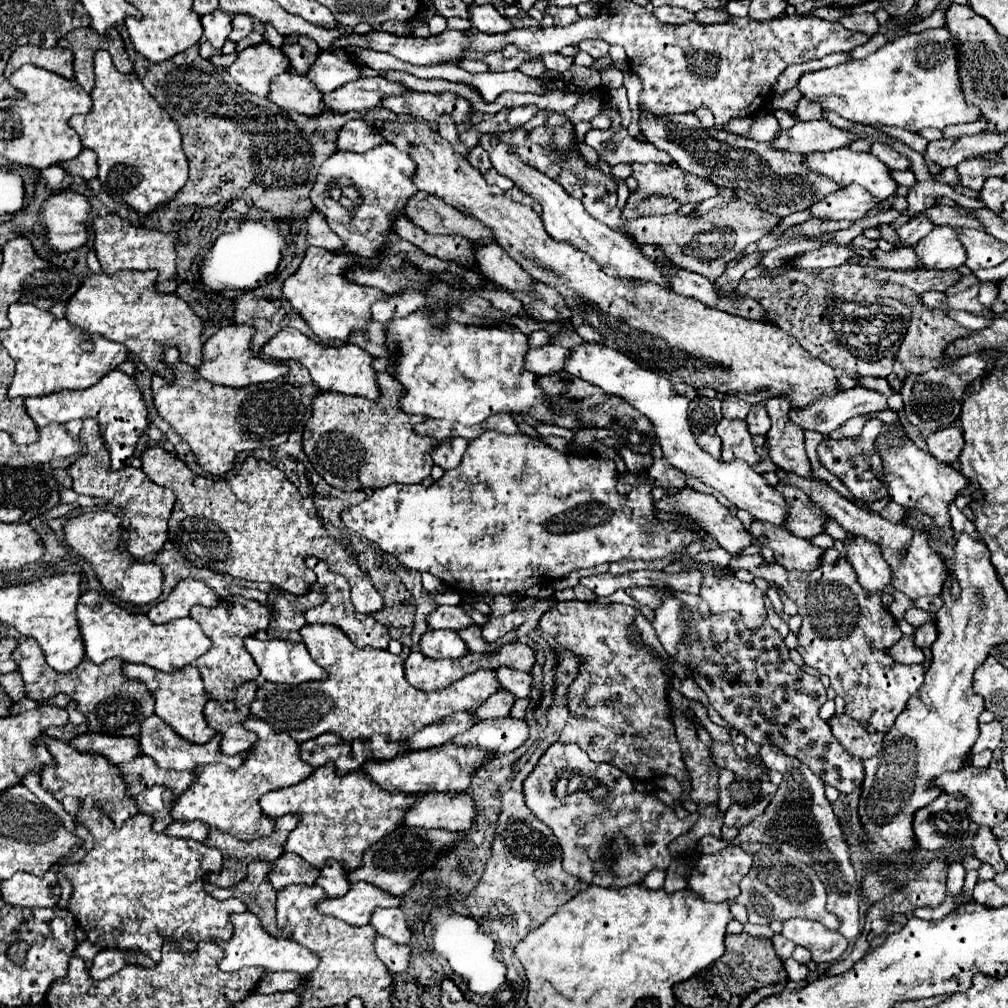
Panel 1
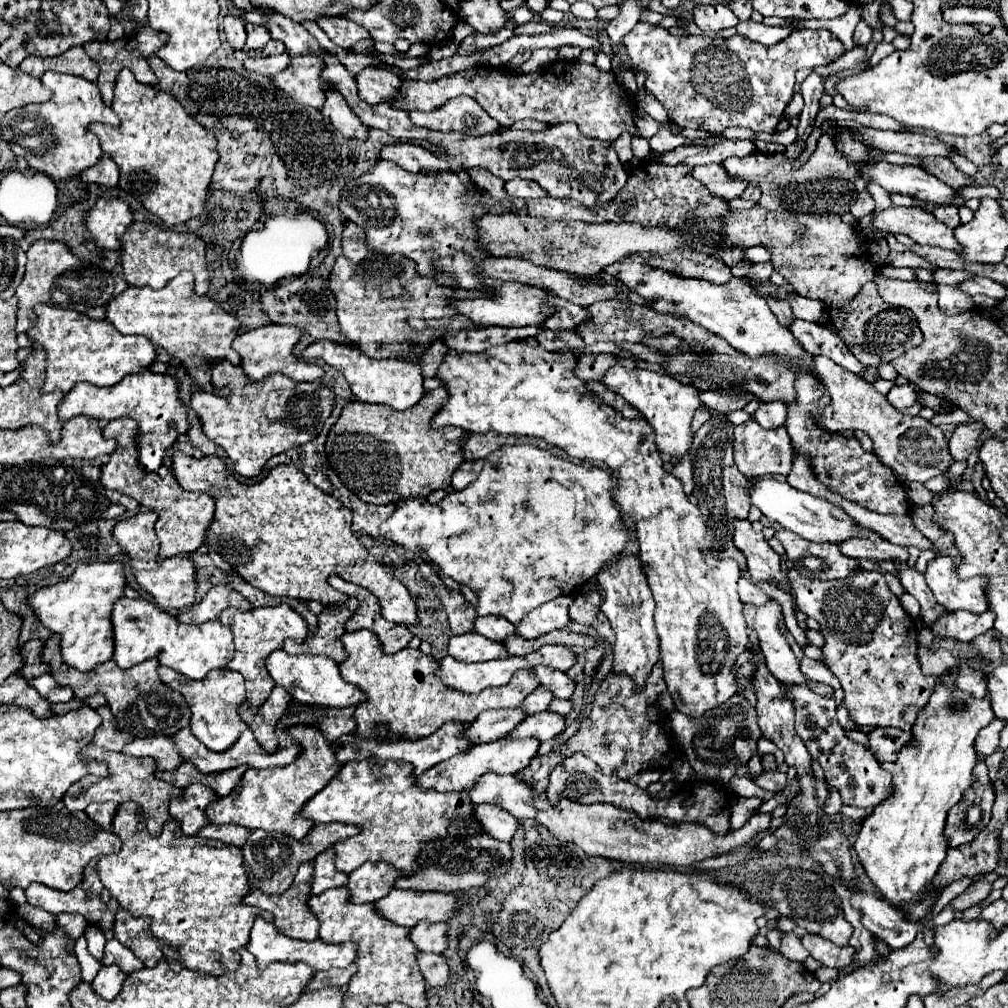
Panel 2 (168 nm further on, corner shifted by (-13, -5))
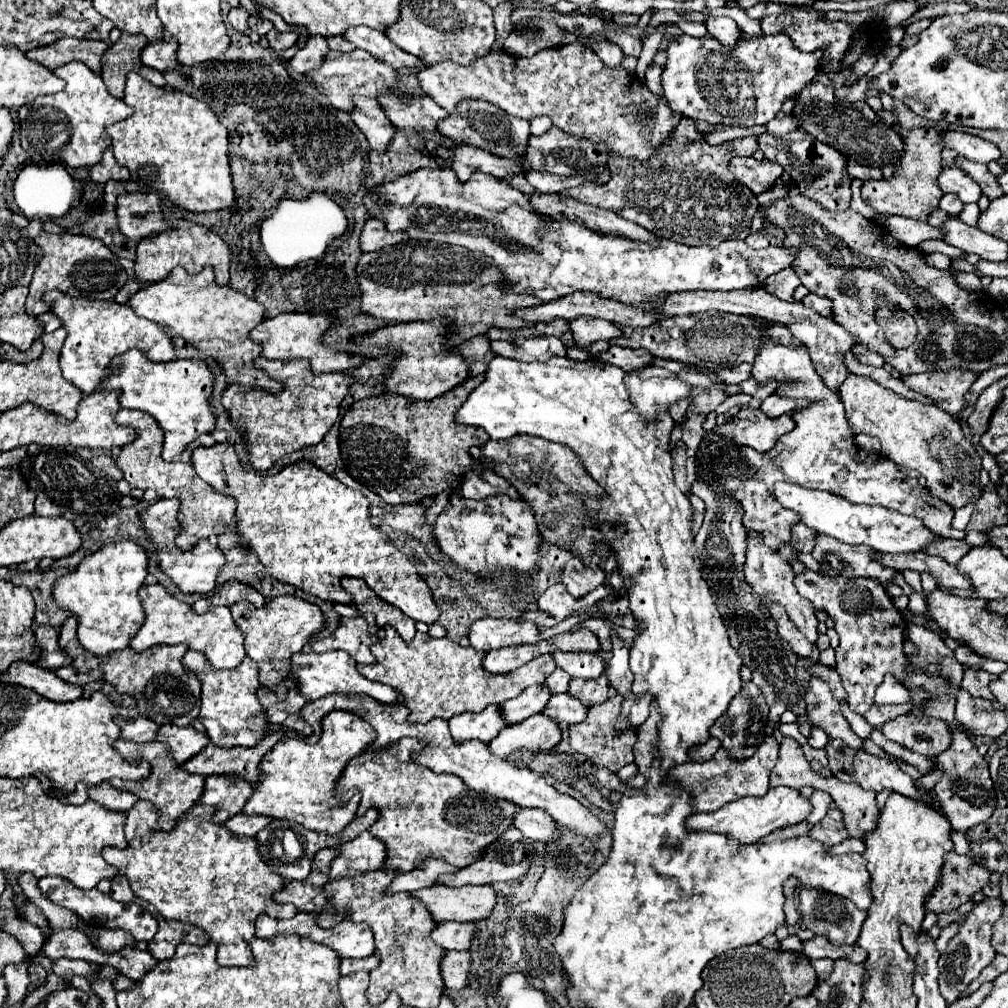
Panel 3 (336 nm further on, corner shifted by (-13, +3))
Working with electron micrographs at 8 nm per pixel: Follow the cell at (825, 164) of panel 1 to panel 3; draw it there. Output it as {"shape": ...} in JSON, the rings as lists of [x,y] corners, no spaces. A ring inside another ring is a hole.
{"shape":[[[946,165],[938,177],[938,185],[944,193],[954,193],[962,203],[976,203],[982,197],[978,183],[956,165]]]}

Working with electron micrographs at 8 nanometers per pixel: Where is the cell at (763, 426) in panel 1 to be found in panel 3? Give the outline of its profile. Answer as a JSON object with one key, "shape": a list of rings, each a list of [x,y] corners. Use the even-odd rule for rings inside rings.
{"shape":[[[770,395],[766,401],[762,401],[760,409],[766,417],[774,419],[774,417],[780,417],[788,411],[792,411],[796,407],[796,403],[790,399],[790,397],[782,397],[782,395]]]}

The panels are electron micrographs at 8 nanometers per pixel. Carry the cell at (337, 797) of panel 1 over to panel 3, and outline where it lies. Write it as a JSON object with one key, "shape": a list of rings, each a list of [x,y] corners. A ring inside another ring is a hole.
{"shape":[[[402,739],[398,745],[394,745],[386,751],[378,749],[378,751],[362,753],[350,761],[350,765],[344,769],[340,783],[338,783],[338,791],[346,791],[350,787],[358,787],[362,791],[358,815],[364,815],[370,807],[376,807],[380,811],[380,819],[368,831],[372,831],[386,843],[390,857],[386,859],[384,867],[388,871],[396,869],[402,873],[402,871],[418,869],[430,857],[442,859],[456,867],[468,867],[474,861],[478,861],[478,857],[484,857],[484,851],[488,849],[488,845],[492,845],[506,829],[512,827],[514,813],[518,811],[518,805],[514,805],[506,799],[494,799],[494,797],[490,797],[486,793],[478,793],[474,789],[470,791],[466,787],[466,783],[456,775],[434,773],[428,767],[414,763],[412,755],[418,753],[422,747],[424,747],[422,741],[418,741],[418,739]]]}

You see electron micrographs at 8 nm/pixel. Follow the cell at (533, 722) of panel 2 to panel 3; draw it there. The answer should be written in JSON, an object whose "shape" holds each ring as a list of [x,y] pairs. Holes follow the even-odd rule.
{"shape":[[[560,693],[560,695],[552,695],[552,699],[548,701],[548,705],[542,713],[556,717],[556,721],[562,723],[562,727],[568,727],[568,725],[584,721],[588,707],[582,705],[578,697],[574,697],[570,693]]]}

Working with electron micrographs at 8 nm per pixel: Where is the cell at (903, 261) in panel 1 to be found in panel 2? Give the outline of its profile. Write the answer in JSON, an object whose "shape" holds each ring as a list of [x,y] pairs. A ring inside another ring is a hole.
{"shape":[[[936,269],[936,271],[932,271],[932,275],[934,275],[936,285],[942,285],[942,283],[944,285],[958,285],[958,281],[970,277],[964,271],[952,271],[952,269]]]}

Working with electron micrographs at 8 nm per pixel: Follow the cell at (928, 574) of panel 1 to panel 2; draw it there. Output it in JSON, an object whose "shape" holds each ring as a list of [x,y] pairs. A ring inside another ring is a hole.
{"shape":[[[936,557],[928,561],[926,567],[926,585],[932,589],[936,601],[946,611],[970,611],[970,613],[984,613],[988,611],[984,585],[986,579],[972,577],[968,581],[960,581],[954,571],[954,561],[950,557]]]}

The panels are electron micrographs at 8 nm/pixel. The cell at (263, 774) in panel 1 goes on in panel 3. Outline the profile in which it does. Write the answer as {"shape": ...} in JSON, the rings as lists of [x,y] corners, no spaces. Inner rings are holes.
{"shape":[[[332,711],[322,721],[322,737],[316,745],[304,743],[300,737],[286,737],[274,745],[274,749],[262,761],[266,777],[256,783],[256,789],[246,803],[246,815],[268,815],[274,819],[290,819],[318,833],[340,833],[356,817],[360,805],[360,791],[350,789],[338,793],[338,777],[346,769],[348,761],[362,755],[372,747],[376,739],[374,729],[348,711]]]}

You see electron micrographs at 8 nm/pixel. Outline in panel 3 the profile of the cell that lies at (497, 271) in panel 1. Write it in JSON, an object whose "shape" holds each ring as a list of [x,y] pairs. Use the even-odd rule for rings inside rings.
{"shape":[[[580,317],[578,321],[570,321],[572,327],[572,335],[576,345],[580,347],[588,347],[596,341],[612,341],[622,337],[622,329],[610,321],[602,321],[602,319],[590,319],[590,317]]]}

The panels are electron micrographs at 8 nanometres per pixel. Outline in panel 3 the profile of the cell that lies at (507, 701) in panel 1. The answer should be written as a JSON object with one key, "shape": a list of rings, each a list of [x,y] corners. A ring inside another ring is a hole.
{"shape":[[[556,669],[556,671],[546,679],[546,685],[552,689],[552,693],[566,693],[570,679],[572,679],[572,677],[570,677],[566,671]]]}

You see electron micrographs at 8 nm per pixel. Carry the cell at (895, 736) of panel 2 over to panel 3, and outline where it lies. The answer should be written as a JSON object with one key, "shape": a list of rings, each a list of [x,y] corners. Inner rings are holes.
{"shape":[[[902,715],[886,725],[882,725],[882,733],[886,739],[926,755],[934,759],[938,753],[950,747],[952,735],[942,719],[934,717],[916,717],[916,715]]]}

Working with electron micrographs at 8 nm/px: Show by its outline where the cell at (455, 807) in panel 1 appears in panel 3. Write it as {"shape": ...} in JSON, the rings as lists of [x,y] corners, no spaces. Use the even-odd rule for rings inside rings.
{"shape":[[[528,807],[518,809],[514,817],[514,827],[520,829],[524,837],[542,843],[550,843],[562,833],[560,827],[554,823],[554,819],[548,817],[548,813],[544,813],[542,809],[528,809]]]}

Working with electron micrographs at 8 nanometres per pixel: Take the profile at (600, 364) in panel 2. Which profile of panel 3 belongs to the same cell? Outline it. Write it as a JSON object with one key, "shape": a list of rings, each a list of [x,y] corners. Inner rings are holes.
{"shape":[[[612,345],[606,353],[600,355],[600,359],[604,363],[612,363],[624,371],[636,371],[636,369],[642,369],[646,365],[652,365],[654,355],[648,353],[646,349],[630,349],[630,347]]]}

